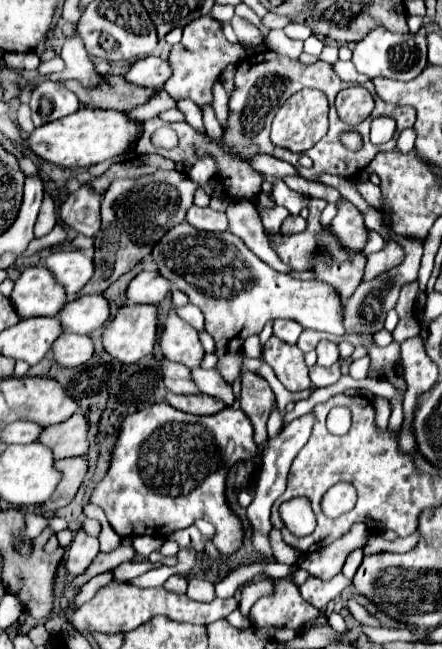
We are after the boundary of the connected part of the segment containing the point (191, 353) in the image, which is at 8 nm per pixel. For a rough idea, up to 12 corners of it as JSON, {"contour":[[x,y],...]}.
{"contour":[[174,312],[160,346],[168,360],[190,370],[206,354],[198,332]]}

